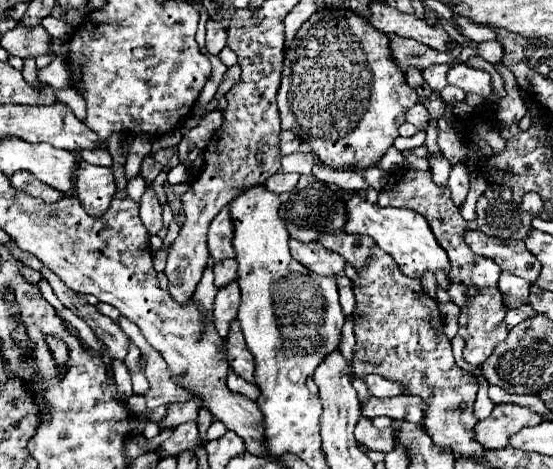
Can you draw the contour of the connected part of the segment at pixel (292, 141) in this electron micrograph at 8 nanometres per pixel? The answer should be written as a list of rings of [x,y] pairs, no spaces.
[[[282,130],[282,134],[280,134],[280,152],[282,152],[282,156],[296,152],[298,146],[300,146],[300,138],[290,130]]]

